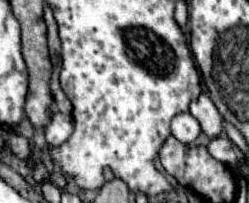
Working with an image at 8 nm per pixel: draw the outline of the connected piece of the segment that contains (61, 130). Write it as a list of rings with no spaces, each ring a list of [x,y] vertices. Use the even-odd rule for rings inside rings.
[[[56,111],[50,125],[46,127],[46,141],[66,141],[72,133],[70,129],[72,129],[72,119]]]

